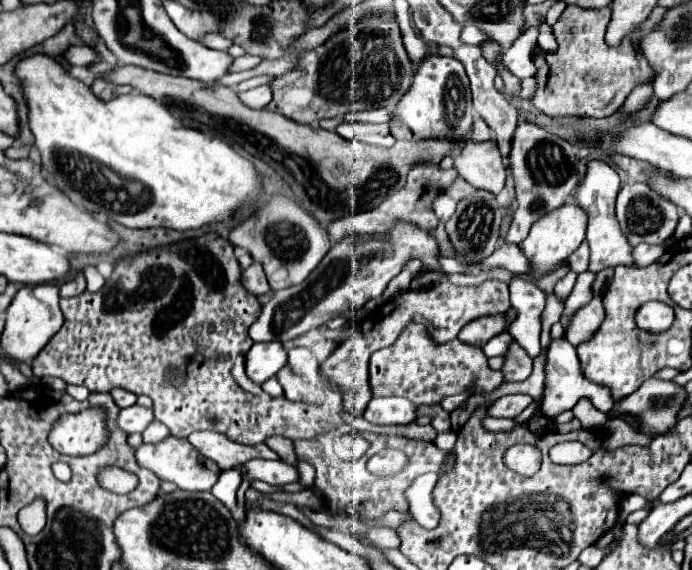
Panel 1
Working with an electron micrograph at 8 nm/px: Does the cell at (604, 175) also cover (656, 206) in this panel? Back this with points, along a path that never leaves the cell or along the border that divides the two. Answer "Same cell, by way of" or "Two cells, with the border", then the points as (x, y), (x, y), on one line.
Two cells, with the border (622, 183), (616, 198), (616, 216), (621, 233), (627, 238), (632, 248)

